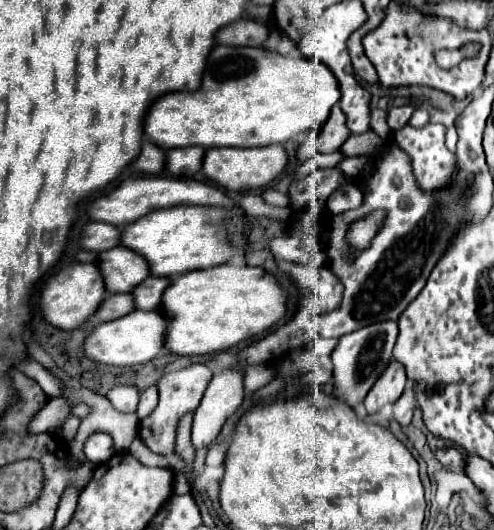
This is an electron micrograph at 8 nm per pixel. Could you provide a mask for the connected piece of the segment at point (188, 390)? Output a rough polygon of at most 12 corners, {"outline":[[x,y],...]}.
{"outline":[[191,364],[161,376],[159,404],[139,422],[155,454],[175,452],[177,424],[199,406],[213,372]]}

